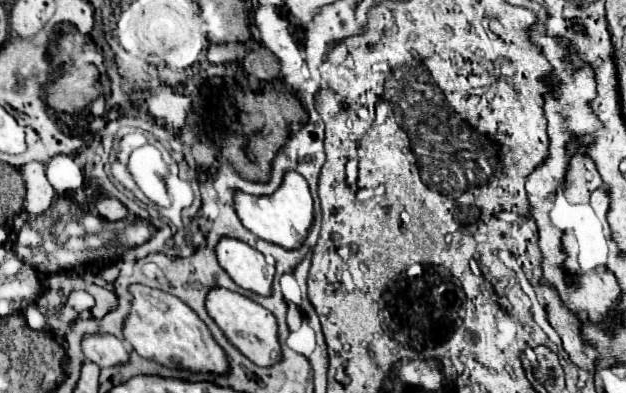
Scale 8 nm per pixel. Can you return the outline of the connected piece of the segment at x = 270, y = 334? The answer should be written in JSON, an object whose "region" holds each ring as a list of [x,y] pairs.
{"region":[[[211,288],[207,292],[205,308],[209,316],[215,320],[215,324],[223,330],[227,340],[235,344],[235,348],[247,356],[257,366],[271,366],[281,358],[279,342],[277,342],[277,322],[269,310],[265,310],[261,304],[253,302],[247,296],[241,296],[237,292],[231,292],[227,288]]]}

